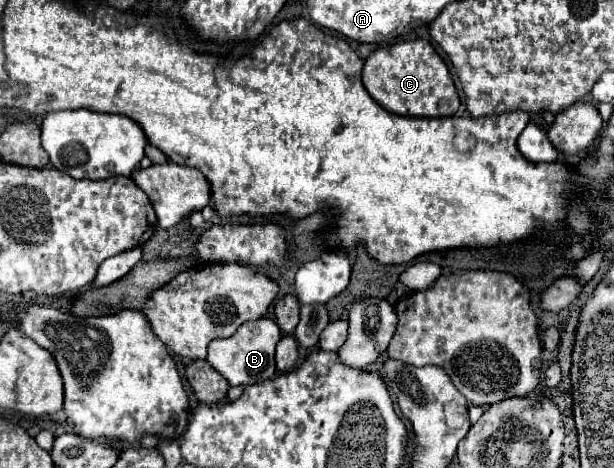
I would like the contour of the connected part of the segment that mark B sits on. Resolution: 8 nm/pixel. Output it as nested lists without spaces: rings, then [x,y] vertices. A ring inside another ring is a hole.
[[[259,318],[239,326],[235,336],[213,340],[209,344],[207,362],[229,382],[229,386],[251,386],[275,376],[275,346],[281,340],[281,330],[271,318]]]

